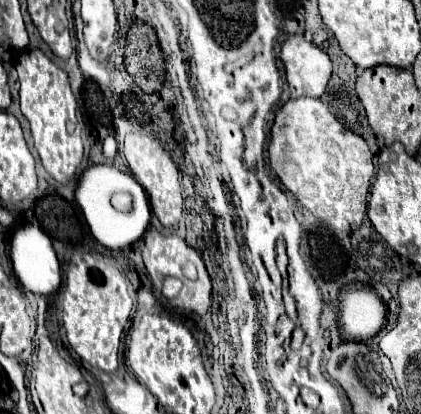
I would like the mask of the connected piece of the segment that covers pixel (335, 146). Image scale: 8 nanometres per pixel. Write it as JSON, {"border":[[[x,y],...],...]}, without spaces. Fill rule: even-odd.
{"border":[[[316,98],[288,100],[276,114],[268,148],[270,166],[280,182],[322,222],[352,234],[368,212],[368,190],[374,174],[372,152],[362,136],[344,128]]]}

